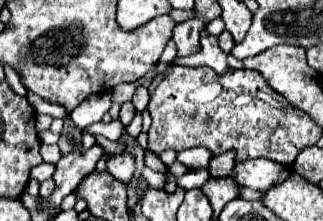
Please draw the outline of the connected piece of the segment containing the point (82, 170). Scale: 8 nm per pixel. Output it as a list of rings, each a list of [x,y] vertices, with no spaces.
[[[94,145],[88,151],[74,151],[64,155],[58,163],[56,163],[56,173],[54,173],[54,181],[56,181],[56,189],[54,193],[46,199],[46,203],[50,205],[60,205],[62,199],[66,195],[70,195],[82,181],[82,177],[90,175],[96,167],[96,161],[102,157],[102,147]]]

